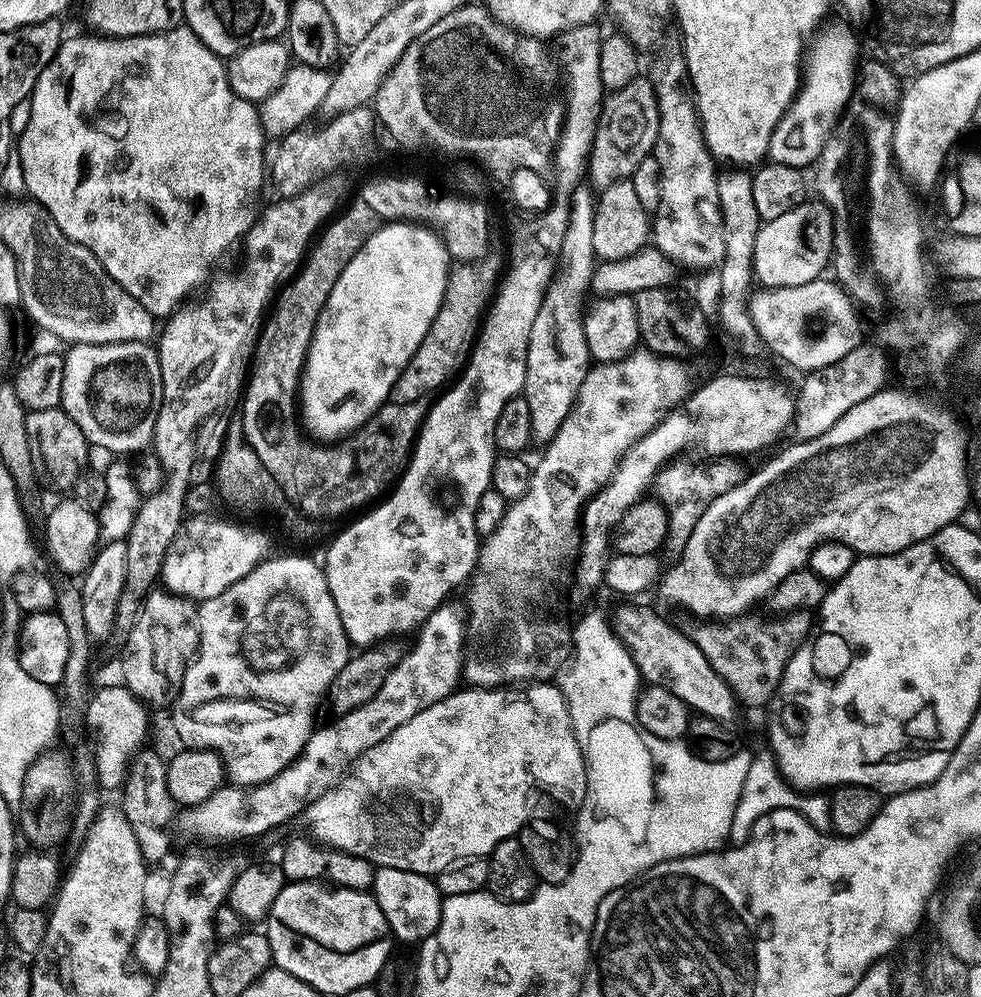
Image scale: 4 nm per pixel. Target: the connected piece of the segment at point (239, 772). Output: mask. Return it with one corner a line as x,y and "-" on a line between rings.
274,556
261,560
254,570
250,570
250,574
222,590
222,594
218,594
213,600
203,601
199,605
200,646
184,672
180,691
170,708
172,724
176,727
176,736
181,740
181,745
184,748
204,748
208,752
215,752
227,779
236,786
265,784
299,758
306,742
312,737
314,725
317,723
316,711
322,708
328,687
334,682
338,670
346,666
350,655
348,636
344,632
342,618
338,618
338,606
334,606
334,598
328,589
323,567
317,561
315,564
308,556

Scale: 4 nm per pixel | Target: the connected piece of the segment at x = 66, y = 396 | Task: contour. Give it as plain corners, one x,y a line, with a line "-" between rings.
73,343
63,353
64,369
62,370
62,398
60,399
59,408
72,419
74,426
78,426
78,430
82,430
82,434
89,442
89,445
106,446
114,454
120,454
120,451
140,452
145,447
146,449
152,443
152,433
140,435
138,432
122,437
119,435
111,435
106,432
99,424
98,419
93,419
93,401
90,399
90,389
93,387
96,369
100,364
111,361
117,353
115,345
94,345
94,344
77,344

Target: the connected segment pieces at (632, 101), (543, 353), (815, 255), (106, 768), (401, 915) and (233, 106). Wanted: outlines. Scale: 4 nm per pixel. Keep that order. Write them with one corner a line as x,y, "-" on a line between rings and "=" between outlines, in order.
640,74
626,86
615,89
602,105
602,115
594,132
592,151
586,164
587,175
592,175
591,187
603,190
614,186
614,182
631,178
634,170
638,170
638,165
653,155
659,138
660,103
656,97
656,84
=
565,261
562,270
561,276
559,273
547,287
530,330
527,348
527,372
522,396
531,416
532,436
536,438
556,436
592,366
583,317
584,291
587,293
591,289
593,272
588,272
588,264
572,264
572,261
=
823,203
800,204
790,214
782,214
761,223
752,254
752,271
765,289
802,286
821,279
820,272
829,267
833,255
833,213
=
123,683
108,684
91,693
84,710
84,722
87,731
92,731
92,740
96,743
94,759
97,778
101,785
119,789
123,785
134,757
141,751
144,739
148,736
149,709
141,703
=
376,868
370,891
378,906
382,906
382,914
386,914
389,933
399,943
401,940
404,944
419,945
435,932
440,921
442,897
433,877
414,874
410,870
=
186,26
170,28
167,32
152,32
148,36
87,35
69,35
58,54
54,54
50,66
38,74
38,82
30,97
30,122
26,122
26,130
18,138
22,184
28,187
32,195
29,197
45,209
62,234
80,244
81,249
96,255
110,276
152,317
168,318
185,303
184,296
209,279
208,271
215,266
216,259
236,239
237,243
245,237
258,219
257,213
252,213
252,199
256,196
255,188
262,187
264,180
266,184
266,137
260,127
258,108
253,101
238,98
238,94
232,92
225,61
212,53

